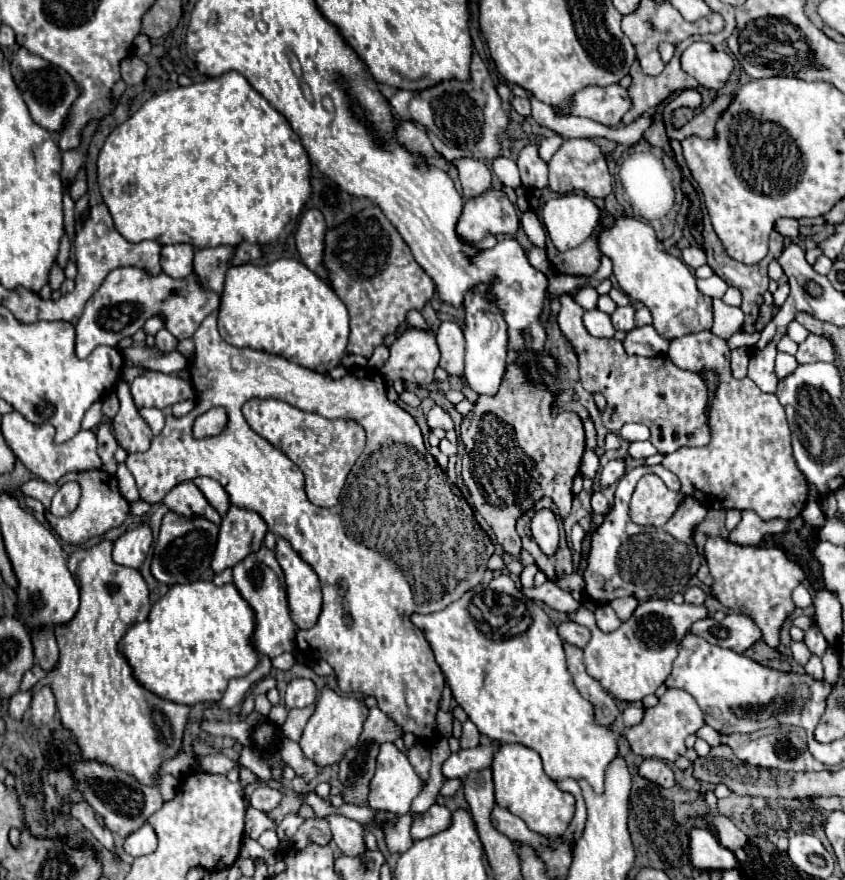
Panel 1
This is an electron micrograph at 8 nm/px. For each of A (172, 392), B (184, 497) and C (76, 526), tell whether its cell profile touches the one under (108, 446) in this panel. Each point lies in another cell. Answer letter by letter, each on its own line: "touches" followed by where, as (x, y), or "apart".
A: apart
B: apart
C: touches (107, 471)

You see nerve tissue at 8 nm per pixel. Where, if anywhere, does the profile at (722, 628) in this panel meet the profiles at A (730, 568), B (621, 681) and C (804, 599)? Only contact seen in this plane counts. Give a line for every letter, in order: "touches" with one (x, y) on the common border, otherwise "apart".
A: touches (751, 618)
B: touches (697, 620)
C: apart

